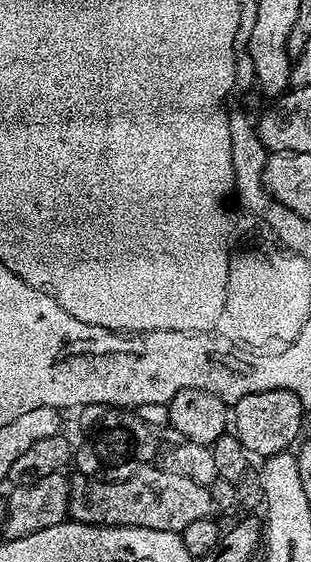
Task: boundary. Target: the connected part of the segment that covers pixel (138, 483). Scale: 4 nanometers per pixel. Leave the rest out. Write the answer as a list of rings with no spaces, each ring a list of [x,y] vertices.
[[[140,464],[126,480],[103,482],[73,473],[68,478],[69,506],[67,517],[87,526],[130,526],[134,530],[161,530],[179,534],[194,520],[211,518],[214,509],[209,487],[178,476],[178,472],[160,470],[151,464]]]

